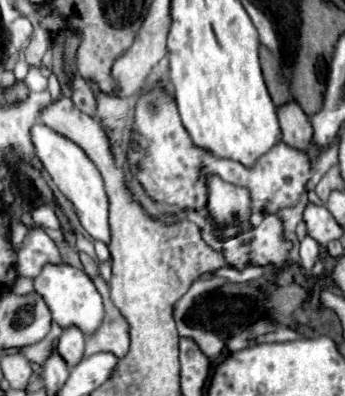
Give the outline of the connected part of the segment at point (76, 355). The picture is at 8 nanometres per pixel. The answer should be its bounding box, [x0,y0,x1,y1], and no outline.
[56,327,84,369]

